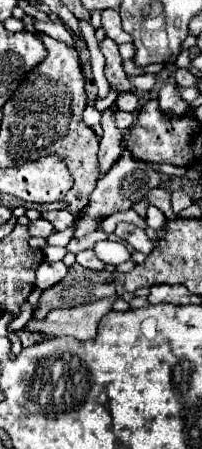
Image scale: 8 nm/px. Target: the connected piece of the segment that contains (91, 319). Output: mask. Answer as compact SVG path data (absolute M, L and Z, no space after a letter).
M116 297L100 299L100 301L72 307L72 309L54 309L42 321L30 319L26 327L30 331L42 331L50 337L62 337L62 335L72 337L74 335L80 341L94 339L94 335L98 333L100 319L112 309L114 301L116 301Z

